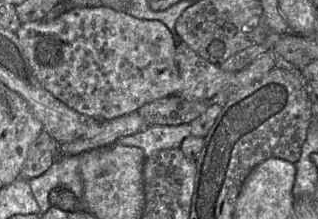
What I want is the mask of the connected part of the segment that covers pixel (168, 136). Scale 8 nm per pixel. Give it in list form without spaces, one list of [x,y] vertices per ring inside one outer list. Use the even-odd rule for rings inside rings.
[[[190,123],[178,125],[148,126],[144,130],[122,137],[115,144],[139,147],[146,158],[164,149],[179,148],[182,141],[191,136]]]

